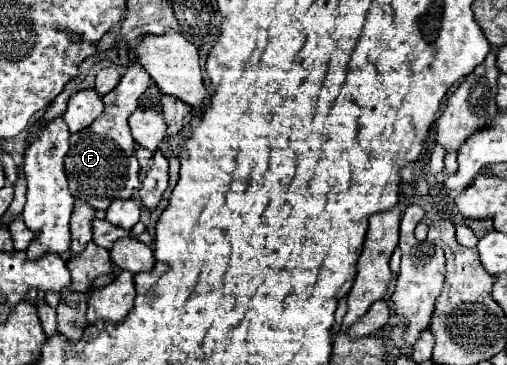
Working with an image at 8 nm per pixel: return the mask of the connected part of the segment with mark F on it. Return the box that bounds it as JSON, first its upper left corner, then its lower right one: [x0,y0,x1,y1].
[65,57,151,211]

